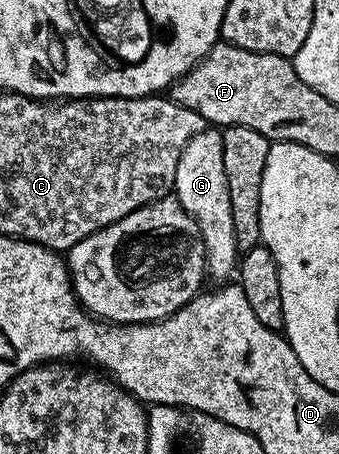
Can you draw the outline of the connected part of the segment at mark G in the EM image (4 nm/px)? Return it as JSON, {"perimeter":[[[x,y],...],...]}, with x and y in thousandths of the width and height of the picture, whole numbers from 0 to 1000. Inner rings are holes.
{"perimeter":[[[608,284],[575,293],[563,302],[563,311],[552,311],[552,319],[528,346],[528,363],[516,372],[516,399],[504,421],[534,445],[552,471],[587,496],[605,542],[605,593],[614,612],[619,617],[652,615],[640,619],[673,617],[684,608],[676,604],[684,597],[690,604],[702,595],[705,555],[693,531],[693,496],[681,487],[681,434],[670,416],[670,381],[658,372],[658,302],[649,286]]]}

